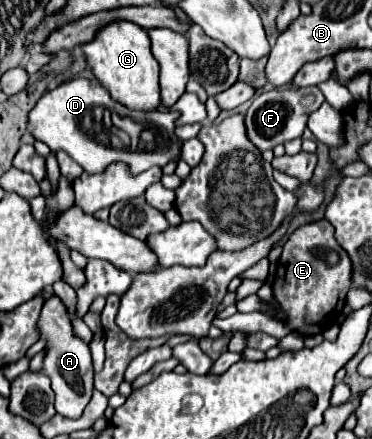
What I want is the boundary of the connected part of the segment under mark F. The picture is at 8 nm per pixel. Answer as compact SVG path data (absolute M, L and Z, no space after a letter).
M284 87L284 89L272 89L266 93L260 93L248 113L246 113L246 129L248 129L248 137L250 141L260 149L272 149L278 143L286 143L290 139L302 137L304 129L306 129L306 121L308 115L312 111L316 111L322 103L324 103L324 95L318 87L304 87L304 89L292 89L292 87Z

